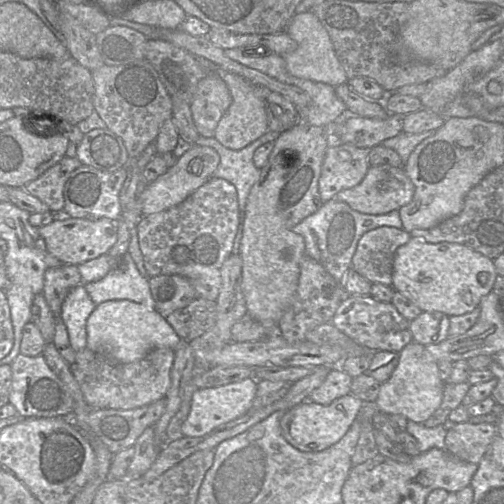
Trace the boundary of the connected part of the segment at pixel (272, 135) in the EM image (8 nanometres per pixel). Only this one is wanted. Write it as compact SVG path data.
M267 131L240 150L226 148L214 137L195 142L196 145L213 148L219 154L220 161L213 176L225 179L235 186L239 204L239 223L241 224L244 223L245 206L249 192L261 174L261 169L257 168L253 162L253 154L259 146L266 142L275 141L279 135L280 133Z

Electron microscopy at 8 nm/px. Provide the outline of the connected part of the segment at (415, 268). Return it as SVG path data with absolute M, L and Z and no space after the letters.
M410 238L394 254L392 287L419 307L422 312L442 312L447 316L459 316L472 312L493 289L496 269L492 259L457 243L428 243Z

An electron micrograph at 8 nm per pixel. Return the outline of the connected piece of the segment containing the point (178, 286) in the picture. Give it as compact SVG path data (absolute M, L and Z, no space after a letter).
M176 274L149 277L149 286L156 311L164 318L186 307L197 297L190 281Z

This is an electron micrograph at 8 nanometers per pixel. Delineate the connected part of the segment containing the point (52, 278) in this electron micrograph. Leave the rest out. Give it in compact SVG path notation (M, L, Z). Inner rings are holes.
M64 264L46 270L42 294L55 317L59 317L68 293L82 285L77 265Z

